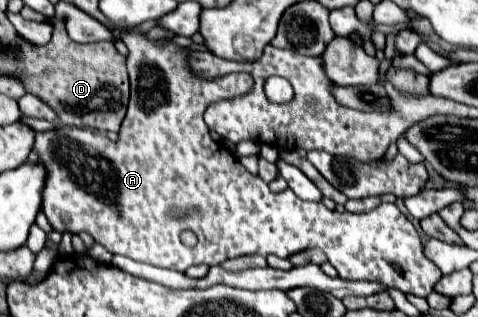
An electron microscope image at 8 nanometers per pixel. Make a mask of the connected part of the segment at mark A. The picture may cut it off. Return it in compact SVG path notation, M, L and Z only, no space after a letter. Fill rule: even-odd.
M124 33L122 35L122 41L126 43L128 47L128 73L130 73L130 87L132 87L132 93L130 93L130 103L128 103L128 113L122 121L122 127L120 127L120 133L118 133L118 139L116 141L110 141L106 137L106 133L102 131L94 131L94 129L78 129L78 127L66 127L66 125L60 125L52 131L42 131L42 133L36 133L36 143L34 143L34 151L38 153L38 159L46 171L46 179L44 179L44 187L42 187L42 211L46 213L50 225L56 229L56 231L70 231L70 233L80 233L80 231L86 231L90 233L100 245L104 245L110 253L118 253L118 255L124 255L124 257L130 257L134 261L142 261L142 263L150 263L150 265L156 265L156 267L166 267L166 269L176 269L176 271L186 271L190 265L198 265L198 263L206 263L206 265L220 265L224 261L228 261L230 257L242 257L242 255L278 255L282 259L298 253L298 251L304 251L304 249L310 249L310 247L318 247L326 253L328 261L338 269L338 275L342 279L354 279L354 281L378 281L386 287L394 287L394 289L400 289L402 293L406 295L418 295L418 297L428 297L432 291L434 291L434 285L438 283L438 279L442 277L440 269L430 263L424 253L422 253L422 245L420 245L420 237L414 229L414 225L400 213L400 209L394 205L394 203L382 203L378 205L374 211L370 213L338 213L338 211L330 211L324 207L324 203L310 203L310 201L302 201L298 199L290 189L282 191L282 193L272 193L268 189L268 185L258 177L258 175L252 175L248 173L246 169L242 169L242 163L238 161L238 157L234 153L230 153L224 145L216 143L210 133L208 133L208 125L204 123L204 111L210 103L216 103L216 101L222 101L222 99L234 99L234 97L240 97L240 95L246 95L250 93L250 89L254 87L254 79L250 73L230 73L226 77L220 77L218 81L198 81L196 77L190 77L190 73L186 73L186 53L174 45L166 45L166 47L158 47L154 45L152 41L144 39L142 35L136 35L136 33ZM172 207L178 207L178 209L190 209L194 213L194 217L184 217L184 219L174 219L170 217L170 209ZM182 231L192 231L196 233L198 237L198 245L196 247L186 247L180 239Z

